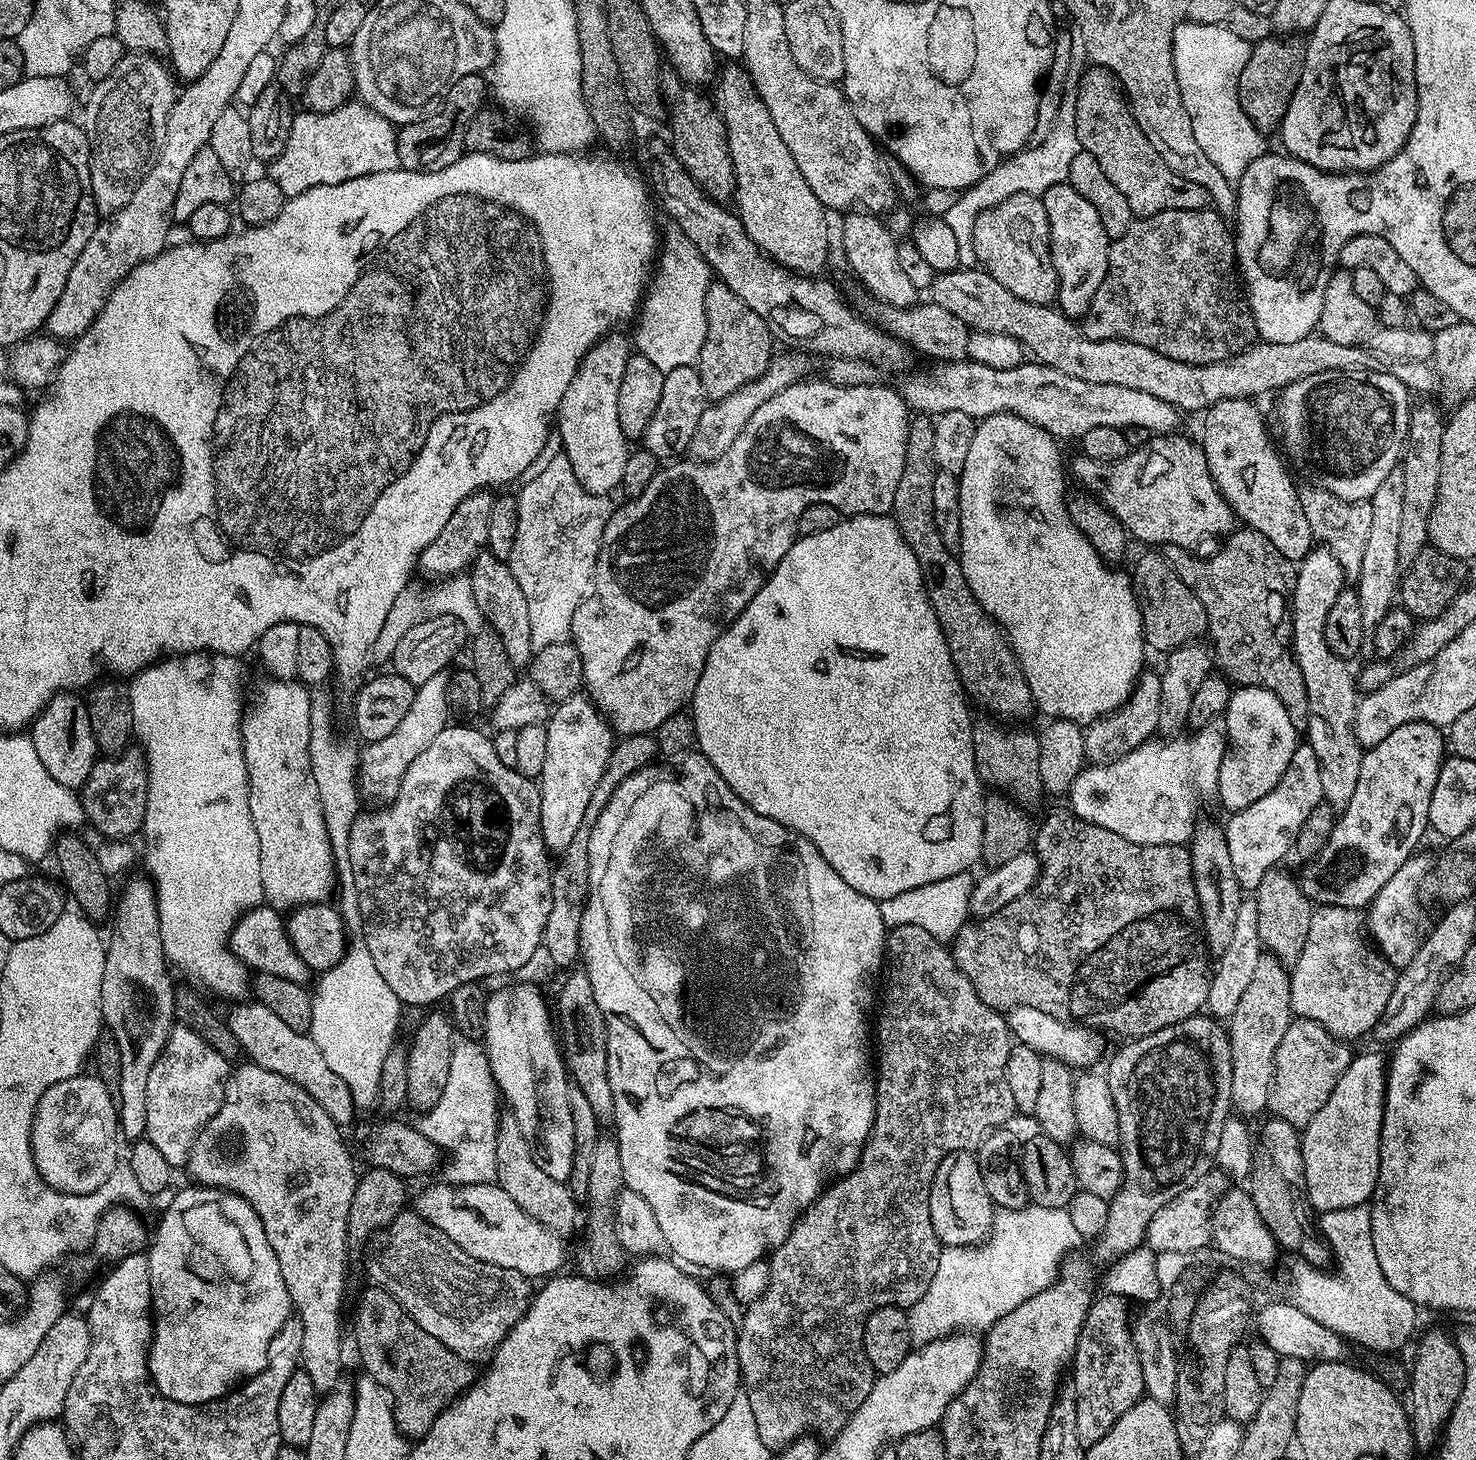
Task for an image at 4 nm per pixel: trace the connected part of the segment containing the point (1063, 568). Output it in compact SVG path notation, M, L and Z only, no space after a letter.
M999 412L993 416L985 416L976 426L974 439L970 442L970 451L966 454L966 466L962 466L960 477L960 546L958 559L962 566L962 574L978 602L983 606L996 623L1004 630L1005 636L1012 643L1014 654L1022 666L1022 674L1030 686L1030 694L1035 707L1045 712L1045 717L1072 720L1075 724L1087 726L1099 716L1105 716L1120 708L1132 691L1136 688L1140 673L1145 671L1144 631L1142 630L1142 618L1140 617L1140 601L1136 599L1132 589L1131 579L1120 572L1111 572L1109 565L1086 542L1082 530L1074 526L1074 522L1068 513L1066 503L1066 491L1064 492L1064 476L1066 480L1066 464L1060 461L1060 448L1055 436L1051 436L1046 430L1034 426L1034 422L1026 422L1026 418L1018 418L1009 412Z

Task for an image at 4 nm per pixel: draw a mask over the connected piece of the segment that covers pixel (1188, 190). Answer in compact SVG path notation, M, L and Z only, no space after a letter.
M1093 65L1080 82L1076 102L1076 134L1083 151L1094 154L1107 178L1126 196L1133 217L1150 217L1164 209L1203 211L1209 205L1208 193L1197 183L1182 179L1162 162L1150 140L1133 118L1123 88L1116 76Z

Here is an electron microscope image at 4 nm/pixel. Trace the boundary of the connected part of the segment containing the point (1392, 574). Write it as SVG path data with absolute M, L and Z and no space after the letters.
M1398 470L1391 472L1386 482L1382 482L1378 490L1374 490L1370 503L1372 517L1366 546L1362 550L1358 595L1360 605L1364 608L1365 621L1379 622L1388 612L1393 611L1402 579L1402 565L1398 554L1398 534L1402 531L1402 474Z

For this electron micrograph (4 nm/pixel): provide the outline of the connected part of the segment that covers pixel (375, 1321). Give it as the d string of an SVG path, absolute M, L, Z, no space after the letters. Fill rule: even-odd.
M368 1286L361 1294L356 1304L356 1317L352 1320L352 1332L356 1335L356 1352L364 1363L363 1371L373 1376L390 1394L396 1428L405 1438L425 1436L444 1409L474 1382L473 1365L442 1346L434 1334L426 1334L426 1330L422 1330L422 1326L408 1316L406 1309L385 1288Z

